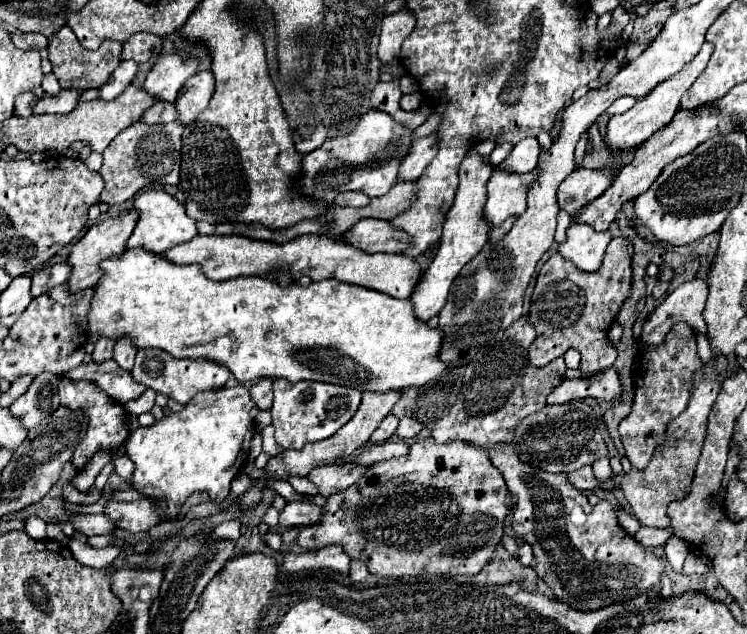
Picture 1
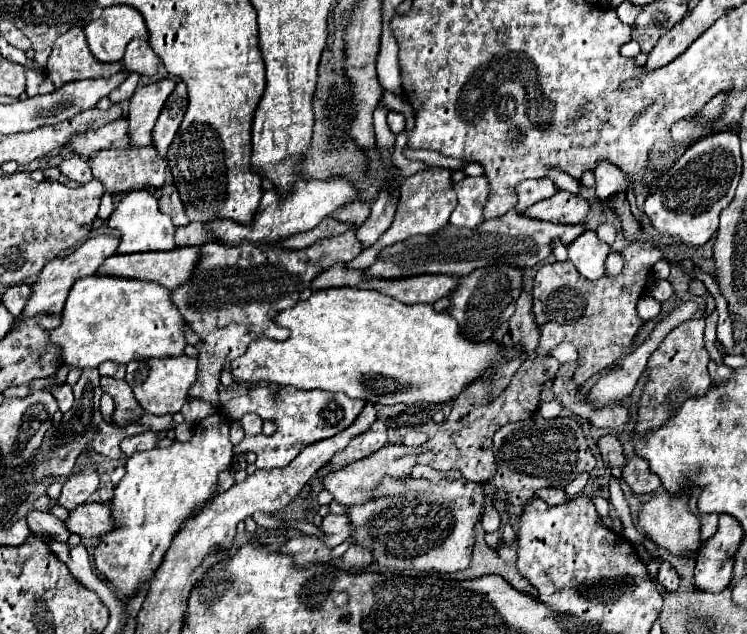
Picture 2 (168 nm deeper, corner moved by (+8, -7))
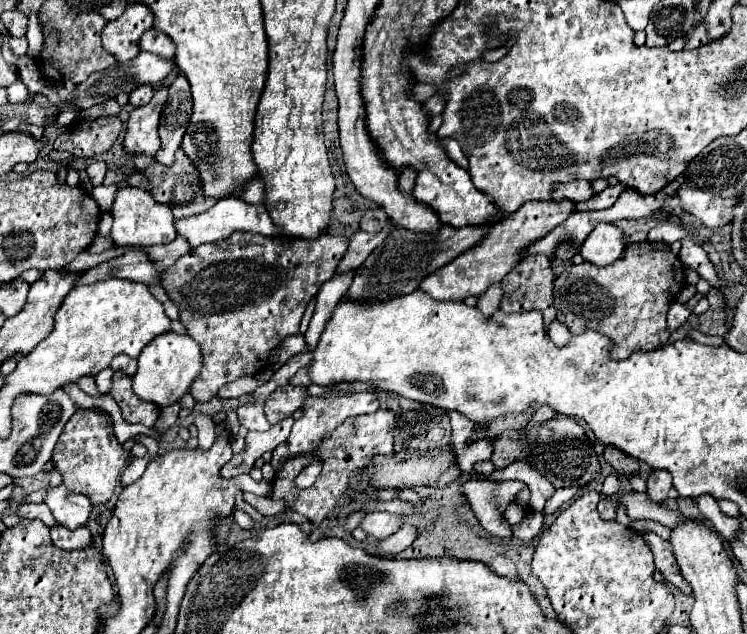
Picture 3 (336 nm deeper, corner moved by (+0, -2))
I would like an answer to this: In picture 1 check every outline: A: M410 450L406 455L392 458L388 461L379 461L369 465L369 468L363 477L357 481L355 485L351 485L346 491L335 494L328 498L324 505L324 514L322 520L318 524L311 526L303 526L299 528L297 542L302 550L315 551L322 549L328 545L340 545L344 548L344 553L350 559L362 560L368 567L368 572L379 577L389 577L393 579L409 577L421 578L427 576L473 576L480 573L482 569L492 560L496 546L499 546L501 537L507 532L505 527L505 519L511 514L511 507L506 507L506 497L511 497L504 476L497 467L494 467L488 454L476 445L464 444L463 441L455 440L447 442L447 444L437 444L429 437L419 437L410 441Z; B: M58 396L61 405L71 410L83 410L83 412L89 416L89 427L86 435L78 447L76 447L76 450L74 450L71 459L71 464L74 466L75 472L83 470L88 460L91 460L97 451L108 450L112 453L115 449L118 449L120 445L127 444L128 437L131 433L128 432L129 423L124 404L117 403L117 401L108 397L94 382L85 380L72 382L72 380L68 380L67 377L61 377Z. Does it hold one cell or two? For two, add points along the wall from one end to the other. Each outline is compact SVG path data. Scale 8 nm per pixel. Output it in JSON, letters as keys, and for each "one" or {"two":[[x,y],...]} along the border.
{"A":"one","B":"one"}

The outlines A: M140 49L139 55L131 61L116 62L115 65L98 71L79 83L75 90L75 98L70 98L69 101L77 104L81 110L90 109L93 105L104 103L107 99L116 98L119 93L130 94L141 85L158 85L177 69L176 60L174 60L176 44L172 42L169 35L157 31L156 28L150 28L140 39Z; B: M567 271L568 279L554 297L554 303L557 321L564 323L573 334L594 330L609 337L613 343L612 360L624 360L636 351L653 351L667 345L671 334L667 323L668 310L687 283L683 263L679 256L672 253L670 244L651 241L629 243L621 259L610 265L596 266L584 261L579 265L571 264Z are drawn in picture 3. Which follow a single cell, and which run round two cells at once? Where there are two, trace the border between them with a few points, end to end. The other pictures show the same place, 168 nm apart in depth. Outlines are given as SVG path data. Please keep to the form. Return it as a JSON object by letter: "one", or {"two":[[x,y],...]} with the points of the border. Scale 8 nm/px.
{"A":{"two":[[141,50],[153,52],[166,58],[173,56]]},"B":"one"}

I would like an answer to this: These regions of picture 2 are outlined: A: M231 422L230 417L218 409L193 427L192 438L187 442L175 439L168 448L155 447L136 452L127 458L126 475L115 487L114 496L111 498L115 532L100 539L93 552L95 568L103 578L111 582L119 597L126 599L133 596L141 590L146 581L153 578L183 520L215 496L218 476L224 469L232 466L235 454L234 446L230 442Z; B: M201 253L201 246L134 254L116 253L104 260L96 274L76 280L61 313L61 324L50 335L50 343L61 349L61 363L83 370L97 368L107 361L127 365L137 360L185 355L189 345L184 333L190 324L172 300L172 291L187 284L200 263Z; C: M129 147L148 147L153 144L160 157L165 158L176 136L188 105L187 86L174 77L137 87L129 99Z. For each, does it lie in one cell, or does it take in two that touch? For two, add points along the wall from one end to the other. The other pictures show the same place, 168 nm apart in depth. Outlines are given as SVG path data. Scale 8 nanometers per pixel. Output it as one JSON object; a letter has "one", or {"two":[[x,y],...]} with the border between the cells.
{"A":"one","B":{"two":[[97,273],[103,272],[109,275],[153,280],[173,290]]},"C":{"two":[[177,80],[156,118],[151,132],[151,141],[153,143]]}}

